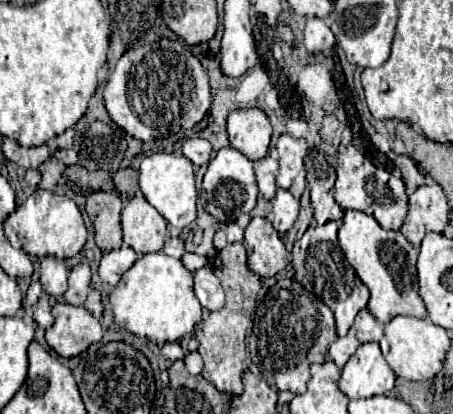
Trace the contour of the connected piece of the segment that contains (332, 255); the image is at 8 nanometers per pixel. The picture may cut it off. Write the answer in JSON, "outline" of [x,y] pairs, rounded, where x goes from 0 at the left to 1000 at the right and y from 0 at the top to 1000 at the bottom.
{"outline":[[[722,536],[713,546],[687,541],[669,565],[669,575],[660,575],[647,594],[647,647],[651,647],[651,676],[669,686],[673,700],[691,705],[709,729],[717,729],[740,758],[744,812],[762,812],[784,763],[792,758],[792,749],[810,744],[815,700],[788,671],[779,643],[766,638],[753,609],[753,594],[744,580],[748,551],[753,551],[753,536]]]}

